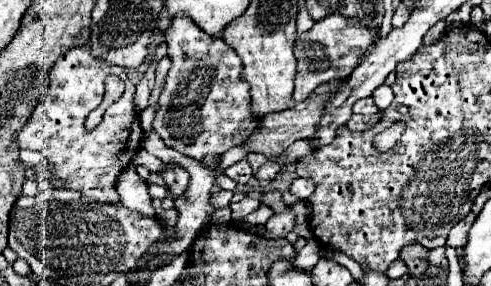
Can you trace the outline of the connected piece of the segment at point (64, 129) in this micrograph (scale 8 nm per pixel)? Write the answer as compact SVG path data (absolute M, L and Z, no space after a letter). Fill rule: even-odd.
M89 46L73 48L53 64L49 90L36 105L29 122L19 132L17 144L19 148L41 152L49 162L53 178L63 182L61 188L81 192L81 198L89 202L117 204L117 178L139 152L143 138L143 128L139 124L133 96L135 84L125 76L123 68L111 66L91 56ZM111 74L123 80L125 92L117 102L109 106L109 110L103 114L101 124L87 132L83 122L87 114L103 102L105 78Z

